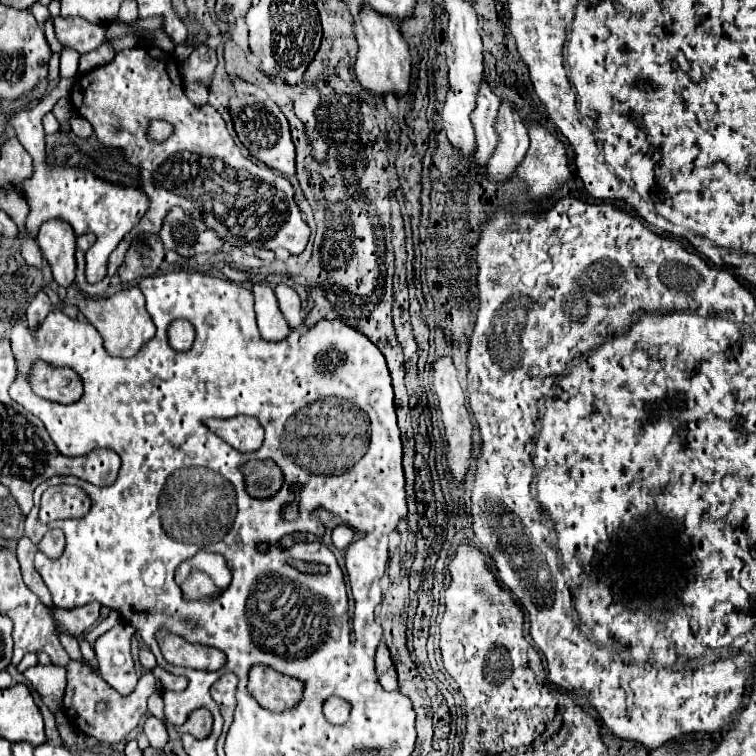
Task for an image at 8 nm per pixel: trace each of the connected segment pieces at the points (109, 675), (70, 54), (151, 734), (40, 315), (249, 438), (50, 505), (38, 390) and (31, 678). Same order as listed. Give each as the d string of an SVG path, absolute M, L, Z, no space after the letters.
M119 623L111 631L103 633L93 645L99 675L121 695L129 695L139 679L129 651L133 633L135 629L131 629L131 625Z
M63 49L63 53L61 53L61 77L73 79L77 75L77 65L79 65L79 53L75 53L71 49Z
M149 717L149 721L145 721L143 725L143 731L151 743L151 747L165 747L167 743L167 731L165 731L165 725L157 719L157 717Z
M39 291L37 297L31 301L31 305L27 307L29 325L39 325L47 317L49 311L51 311L51 301L49 301L49 297L43 291Z
M239 415L233 419L207 419L207 429L211 429L217 437L221 437L225 443L229 443L233 449L241 453L257 451L263 443L263 427L257 419Z
M57 485L57 487L49 487L43 493L39 519L42 523L49 524L57 519L83 517L89 507L91 507L91 501L79 487Z
M35 363L29 381L35 394L61 404L83 395L81 381L71 369L53 369L51 365Z
M35 665L35 667L29 667L23 675L39 693L41 701L51 709L51 713L57 713L63 709L61 699L63 699L63 691L67 685L63 683L63 667Z

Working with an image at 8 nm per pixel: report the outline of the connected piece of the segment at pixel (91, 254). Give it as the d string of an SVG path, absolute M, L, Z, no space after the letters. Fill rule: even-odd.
M61 79L59 85L45 99L41 99L39 105L29 109L27 113L13 115L9 119L9 123L17 131L19 141L35 141L35 161L33 161L35 173L33 173L31 179L25 181L25 187L23 187L25 199L31 207L29 217L27 217L29 233L35 237L37 231L39 231L39 225L47 219L53 219L53 217L61 217L63 221L71 223L71 227L75 229L77 235L95 233L95 245L87 251L87 271L85 273L87 273L89 283L97 283L107 273L107 259L109 259L111 251L119 245L125 237L125 233L129 233L133 229L133 225L139 223L139 219L147 211L147 197L137 187L119 187L119 185L97 179L87 169L57 165L55 161L47 159L41 119L43 119L45 113L49 113L53 109L53 105L57 103L59 97L69 97L71 85L73 85L73 81Z

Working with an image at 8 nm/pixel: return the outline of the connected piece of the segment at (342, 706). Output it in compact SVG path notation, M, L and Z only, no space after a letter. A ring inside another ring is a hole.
M338 696L329 697L329 699L325 701L325 707L323 707L323 713L325 713L327 721L333 723L333 725L345 723L345 721L349 719L350 710L350 703Z

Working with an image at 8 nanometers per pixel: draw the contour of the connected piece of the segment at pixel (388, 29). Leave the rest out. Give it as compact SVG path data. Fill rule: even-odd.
M365 3L359 9L359 13L355 15L353 35L359 45L355 73L357 73L361 87L375 95L381 95L381 97L387 91L391 91L395 95L407 93L409 77L411 77L411 55L409 55L409 45L405 43L399 27L389 17L377 13L371 5Z

